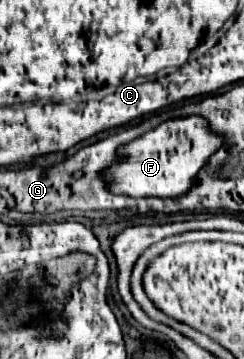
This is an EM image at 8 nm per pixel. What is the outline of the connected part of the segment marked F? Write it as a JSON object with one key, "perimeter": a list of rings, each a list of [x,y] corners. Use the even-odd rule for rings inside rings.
{"perimeter":[[[202,116],[172,118],[132,142],[118,146],[116,162],[102,172],[102,178],[112,194],[130,198],[178,198],[198,184],[198,172],[224,144],[226,138],[212,132],[208,120],[202,120]]]}

